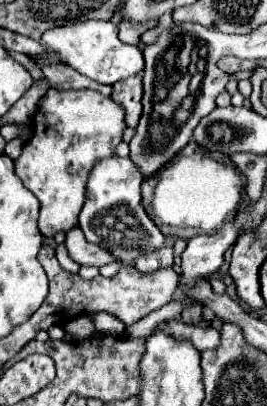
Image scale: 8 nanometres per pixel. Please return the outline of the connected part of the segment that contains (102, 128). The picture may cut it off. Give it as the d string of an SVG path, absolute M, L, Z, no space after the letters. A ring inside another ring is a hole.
M48 90L38 102L34 116L34 136L22 148L16 160L16 176L40 200L38 228L50 238L56 232L78 226L78 214L84 204L88 172L100 158L114 156L114 148L122 142L124 110L94 90L56 92Z

